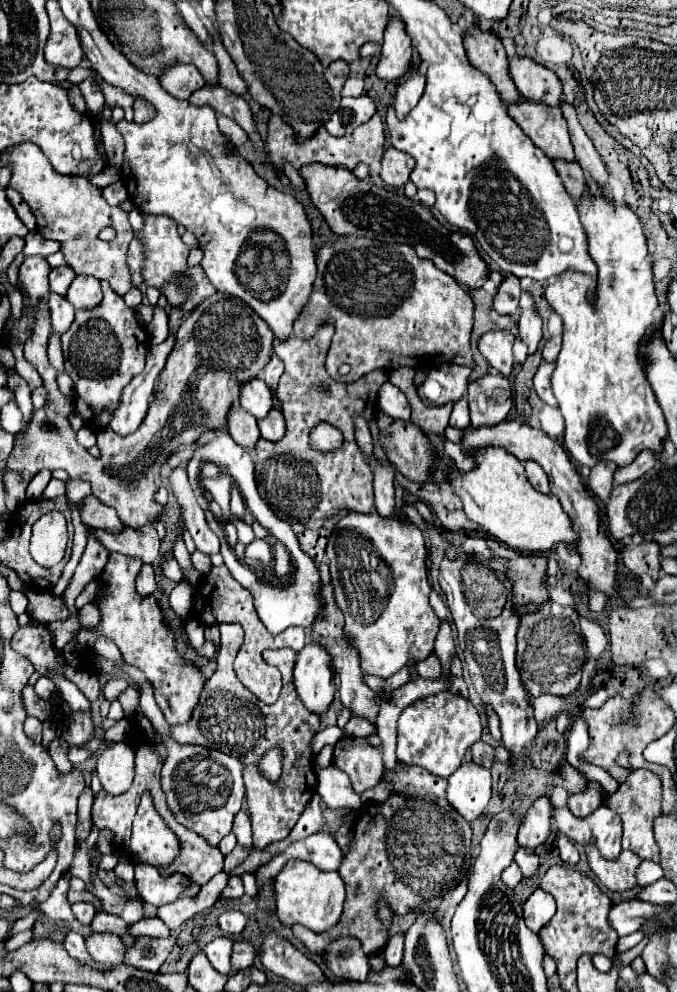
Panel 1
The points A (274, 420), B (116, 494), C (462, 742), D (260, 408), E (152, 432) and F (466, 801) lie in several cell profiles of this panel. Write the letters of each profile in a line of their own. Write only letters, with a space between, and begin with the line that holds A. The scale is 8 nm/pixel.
A
B E
C
D
F

